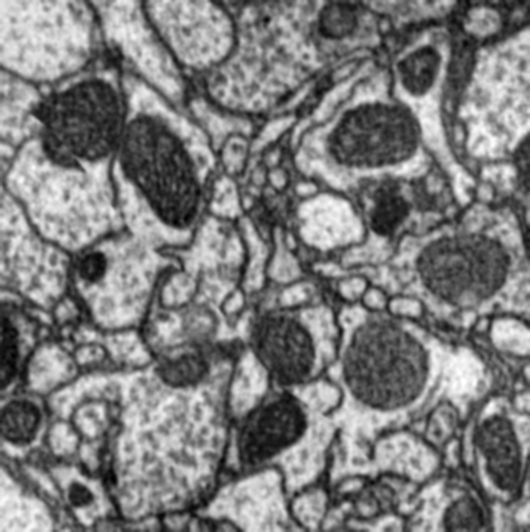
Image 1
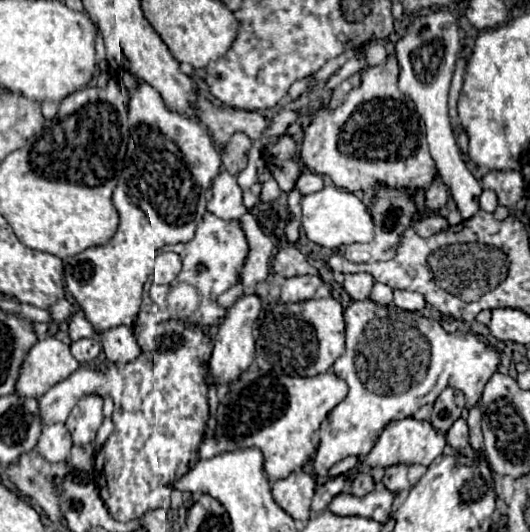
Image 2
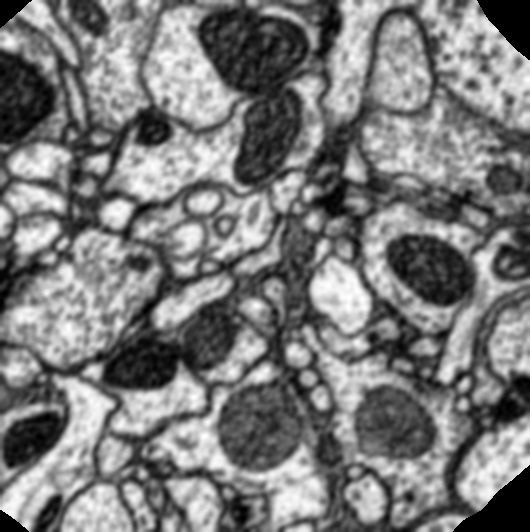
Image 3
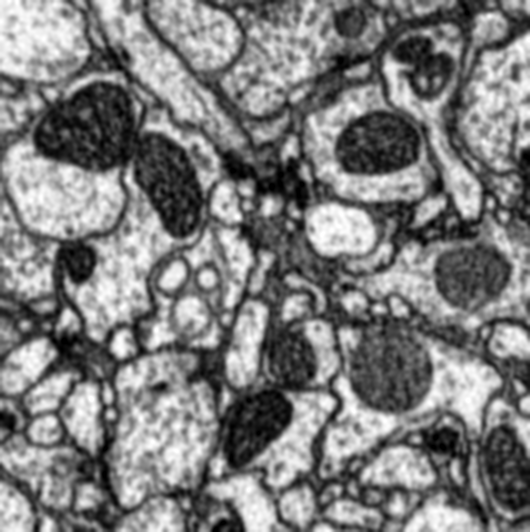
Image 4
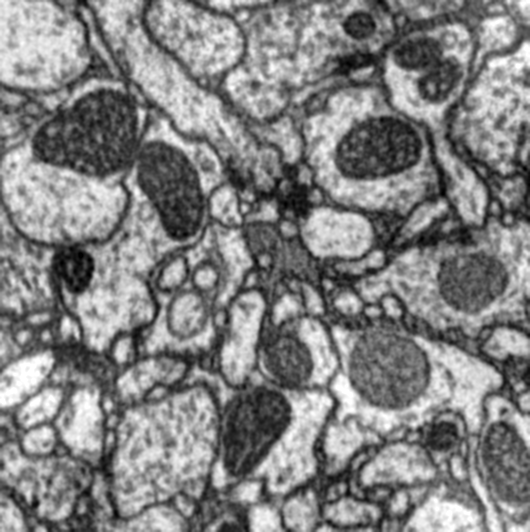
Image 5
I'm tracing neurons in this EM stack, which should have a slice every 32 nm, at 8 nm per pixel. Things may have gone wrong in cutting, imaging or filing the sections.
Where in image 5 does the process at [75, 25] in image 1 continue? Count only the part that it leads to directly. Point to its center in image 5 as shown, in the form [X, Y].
[31, 46]

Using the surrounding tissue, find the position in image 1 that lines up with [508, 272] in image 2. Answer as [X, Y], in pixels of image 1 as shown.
[504, 271]

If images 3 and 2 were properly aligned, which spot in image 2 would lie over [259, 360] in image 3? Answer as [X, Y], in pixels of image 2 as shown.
[341, 318]

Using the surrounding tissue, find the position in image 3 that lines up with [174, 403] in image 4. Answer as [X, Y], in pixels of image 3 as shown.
[106, 292]

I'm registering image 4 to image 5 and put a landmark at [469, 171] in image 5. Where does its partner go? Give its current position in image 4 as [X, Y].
[464, 168]

